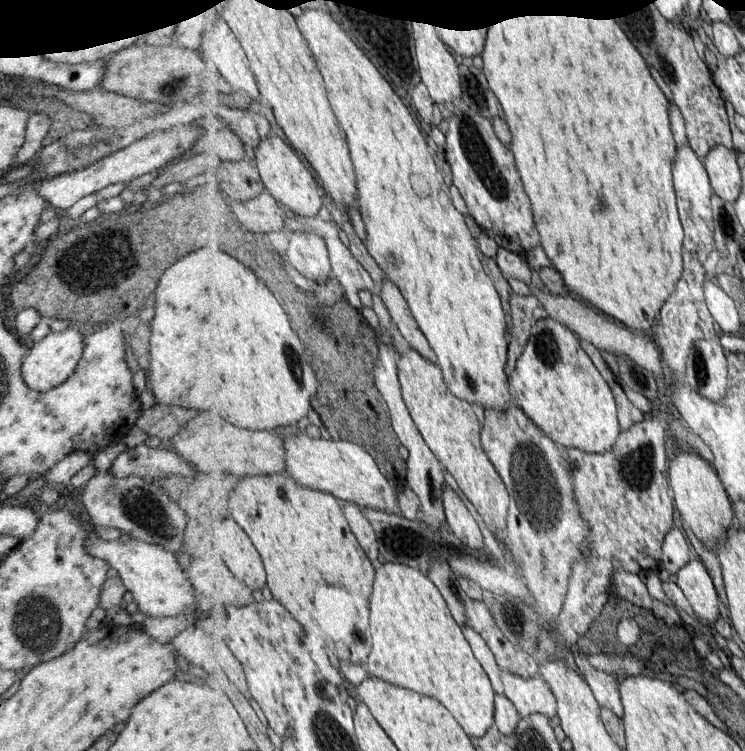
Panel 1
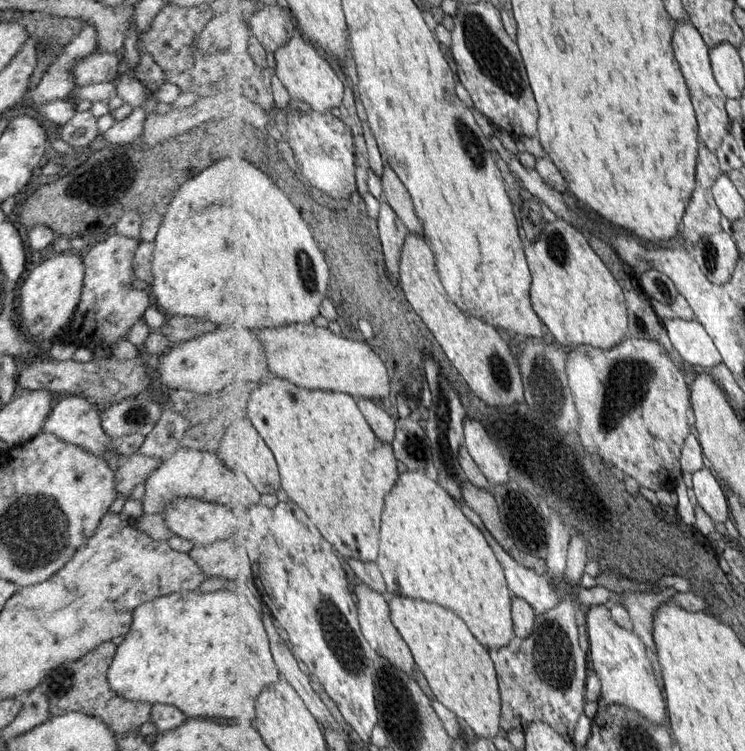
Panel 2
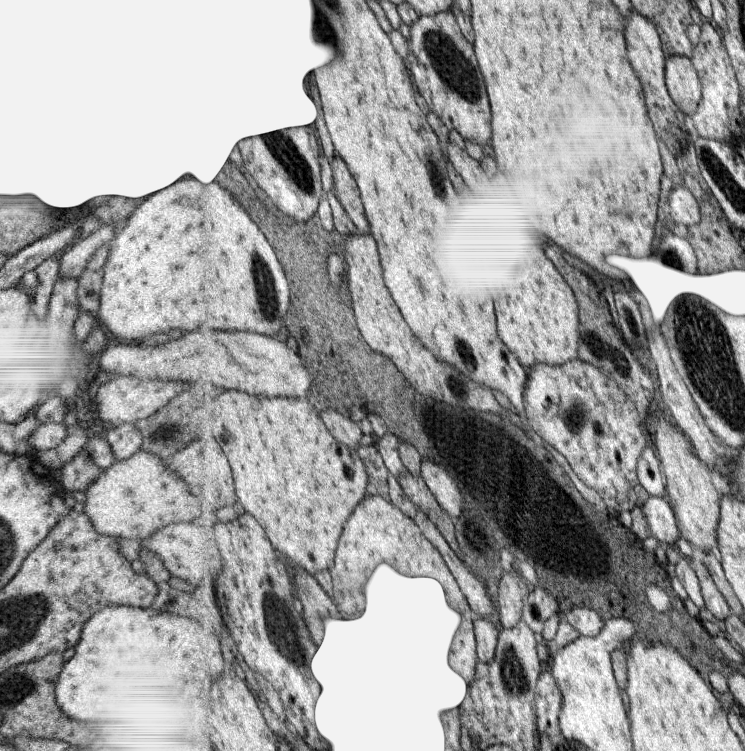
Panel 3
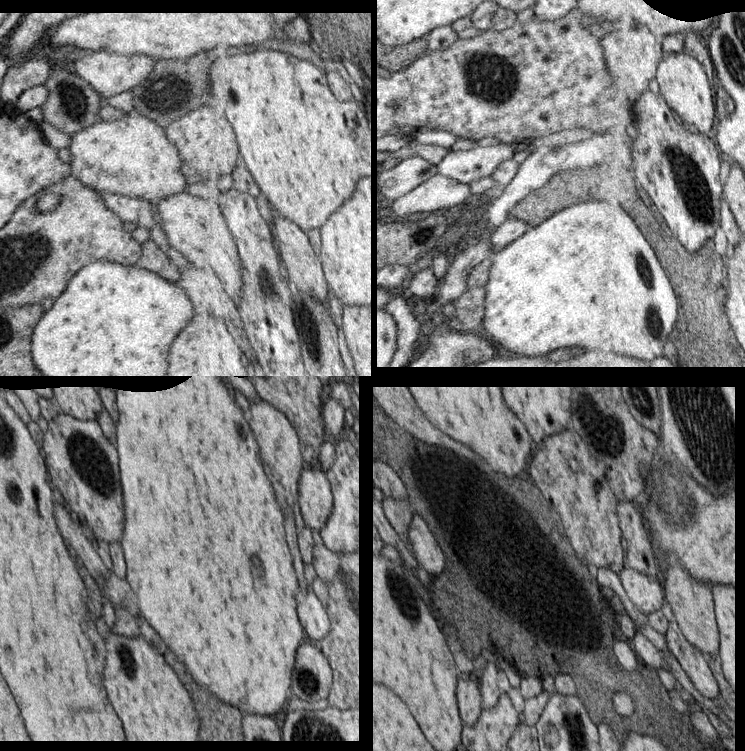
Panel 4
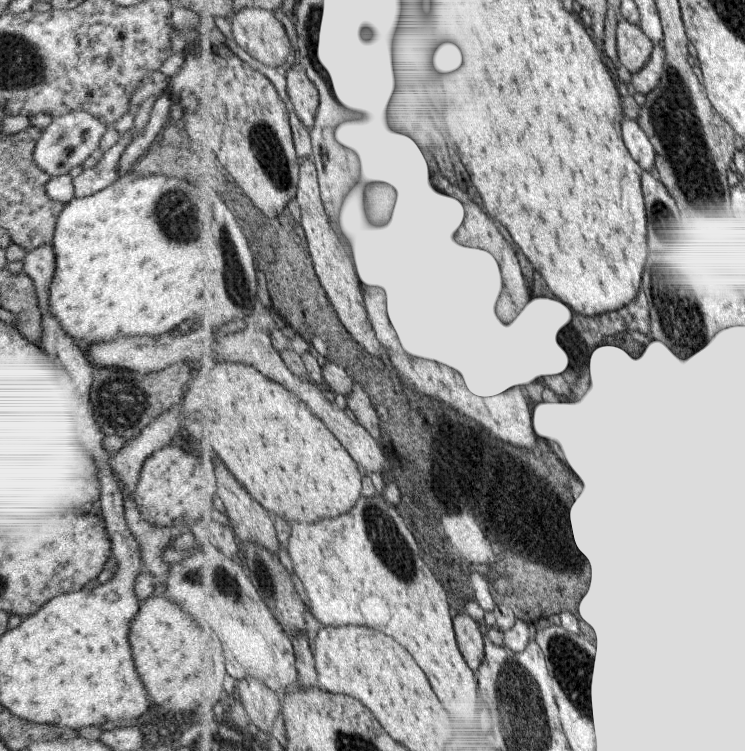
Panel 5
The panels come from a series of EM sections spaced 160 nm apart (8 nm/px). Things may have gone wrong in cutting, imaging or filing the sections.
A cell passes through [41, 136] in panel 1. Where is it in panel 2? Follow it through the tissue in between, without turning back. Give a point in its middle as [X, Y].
[2, 94]

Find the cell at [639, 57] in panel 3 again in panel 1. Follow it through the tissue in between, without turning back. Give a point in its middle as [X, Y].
[695, 191]

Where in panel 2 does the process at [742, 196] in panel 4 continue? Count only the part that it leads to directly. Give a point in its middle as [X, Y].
[394, 191]

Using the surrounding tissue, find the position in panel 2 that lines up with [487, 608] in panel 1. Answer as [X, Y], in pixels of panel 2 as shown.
[510, 518]

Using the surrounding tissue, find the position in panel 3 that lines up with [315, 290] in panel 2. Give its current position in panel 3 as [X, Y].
[284, 311]

